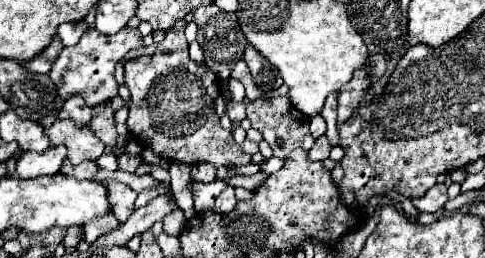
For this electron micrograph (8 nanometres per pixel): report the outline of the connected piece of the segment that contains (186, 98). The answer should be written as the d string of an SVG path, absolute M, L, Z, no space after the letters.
M180 20L166 32L166 38L158 44L150 64L138 60L126 62L124 84L132 96L128 130L140 144L166 160L180 160L186 164L208 162L216 168L250 164L250 154L242 152L240 144L234 142L232 132L220 126L220 118L214 112L214 100L220 96L220 82L208 66L190 60L184 28L186 22Z

